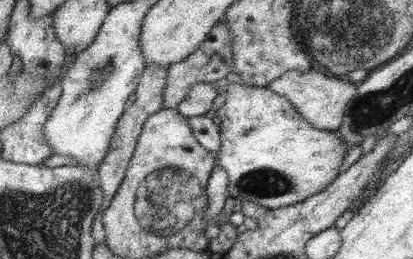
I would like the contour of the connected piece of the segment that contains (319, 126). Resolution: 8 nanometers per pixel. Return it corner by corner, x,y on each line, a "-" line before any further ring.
312,68
305,73
287,71
283,75
279,75
277,79
273,79
267,87
274,94
285,97
310,127
316,128
318,131
329,132
335,132
340,127
348,101
357,91
357,84
349,81
348,78
332,74
328,77
320,70

